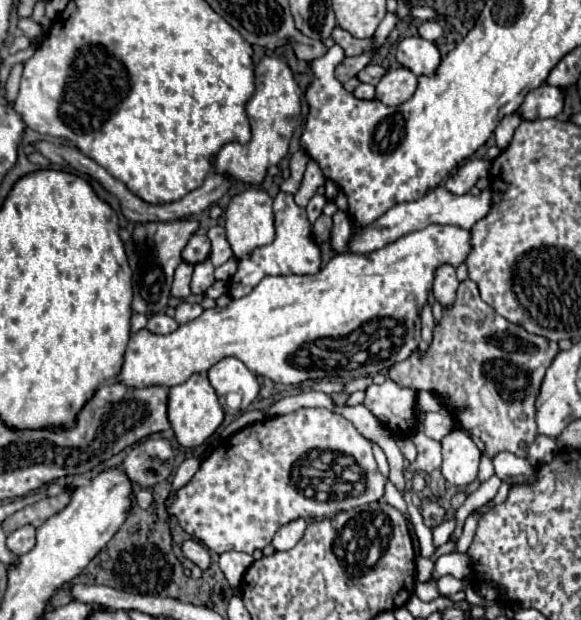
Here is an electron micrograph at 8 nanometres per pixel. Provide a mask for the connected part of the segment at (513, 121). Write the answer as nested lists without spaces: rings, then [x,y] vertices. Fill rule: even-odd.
[[[515,111],[515,113],[511,113],[511,115],[505,115],[505,117],[499,121],[499,125],[497,125],[497,129],[495,129],[495,141],[497,141],[497,147],[499,147],[499,149],[505,149],[505,147],[509,145],[509,141],[511,141],[511,137],[513,137],[515,129],[517,129],[521,123],[523,123],[523,117],[521,117],[519,111]]]

